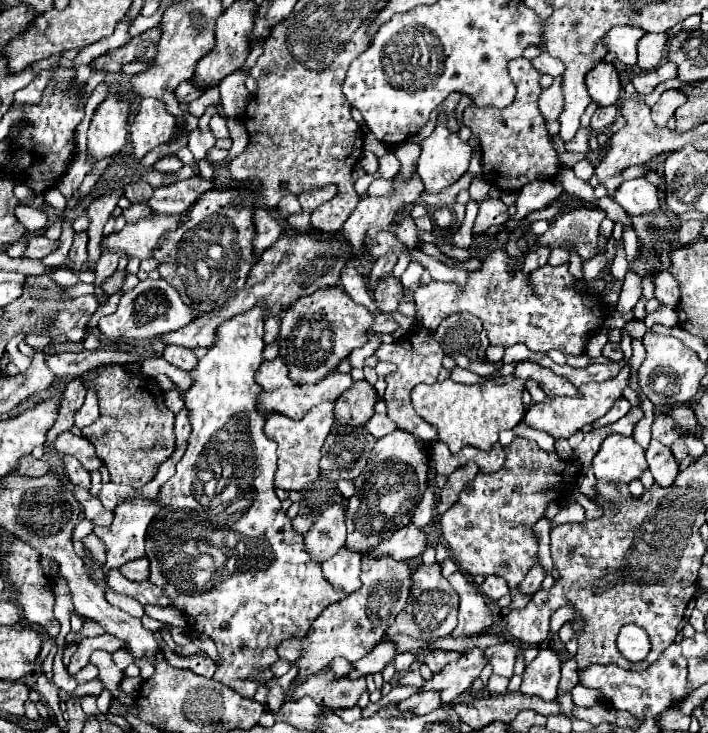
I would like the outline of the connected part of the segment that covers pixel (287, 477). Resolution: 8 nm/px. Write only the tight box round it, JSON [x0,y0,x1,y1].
[266,401,334,491]

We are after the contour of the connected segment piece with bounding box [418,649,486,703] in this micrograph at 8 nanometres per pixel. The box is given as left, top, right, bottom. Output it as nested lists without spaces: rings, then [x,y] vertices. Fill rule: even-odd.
[[[470,649],[458,661],[448,663],[442,671],[434,673],[432,679],[424,681],[418,693],[438,691],[444,703],[452,703],[462,691],[466,691],[476,677],[480,677],[482,669],[486,667],[484,653],[480,649]]]

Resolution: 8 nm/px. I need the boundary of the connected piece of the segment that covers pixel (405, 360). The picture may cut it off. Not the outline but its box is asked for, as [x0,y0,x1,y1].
[374,321,442,441]

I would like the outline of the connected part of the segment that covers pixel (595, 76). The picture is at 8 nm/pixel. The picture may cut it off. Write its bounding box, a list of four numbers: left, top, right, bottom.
[586,61,620,105]

